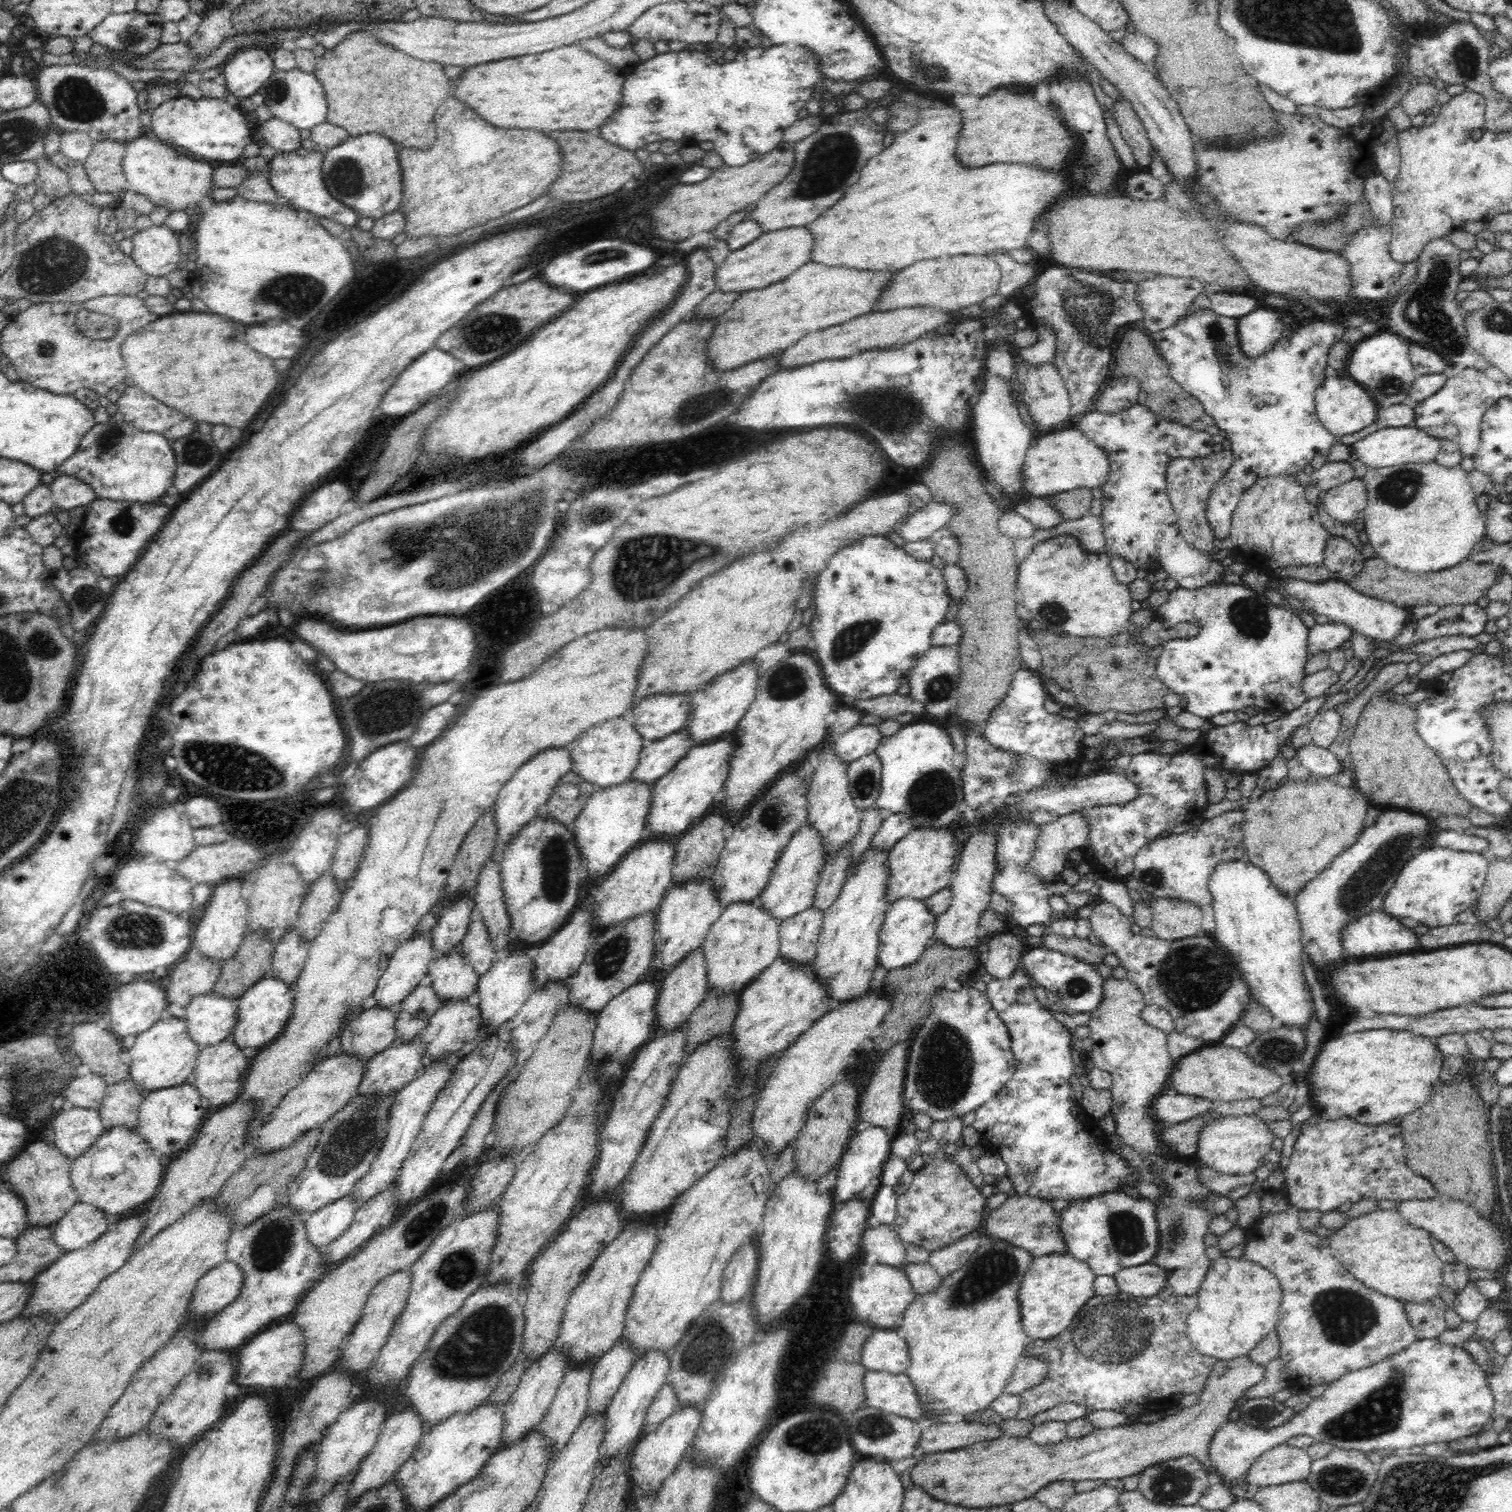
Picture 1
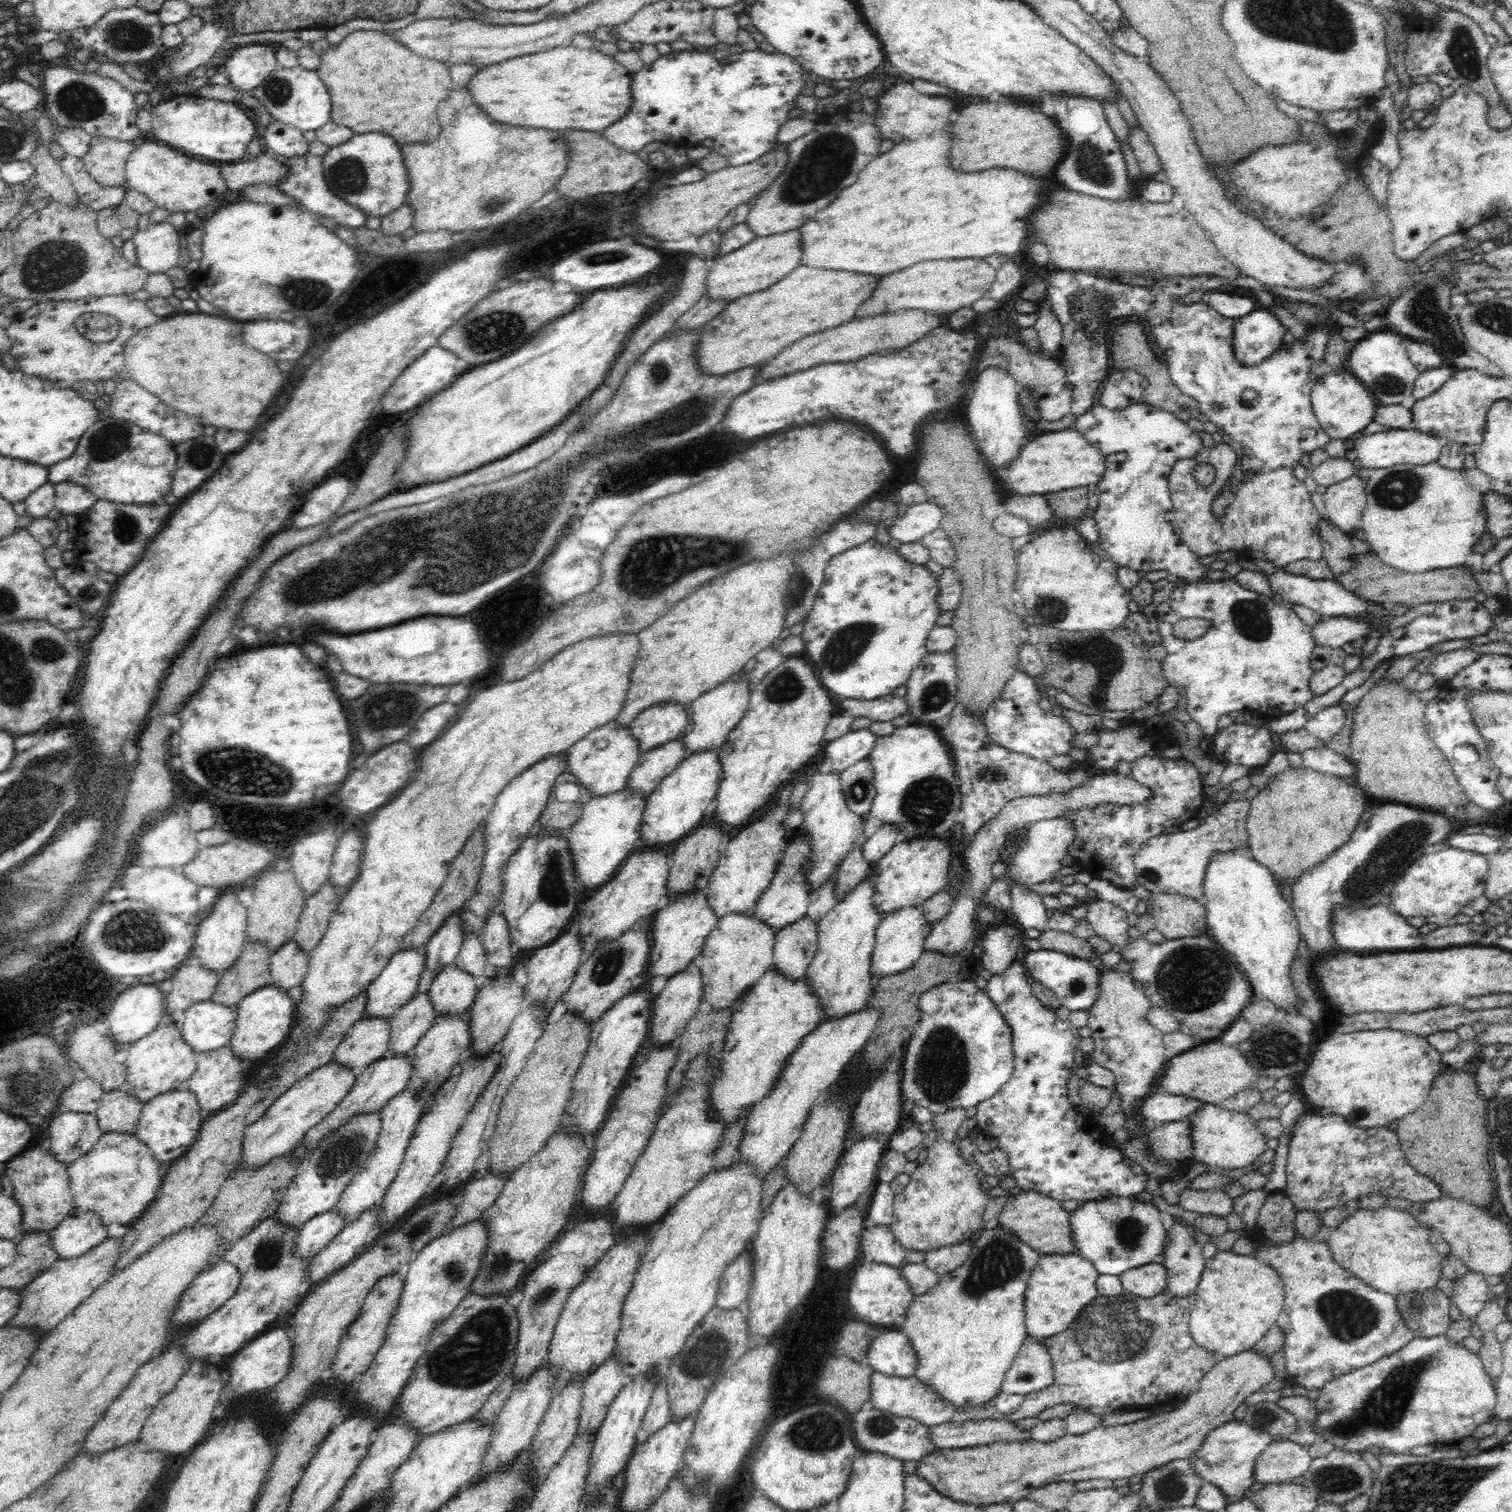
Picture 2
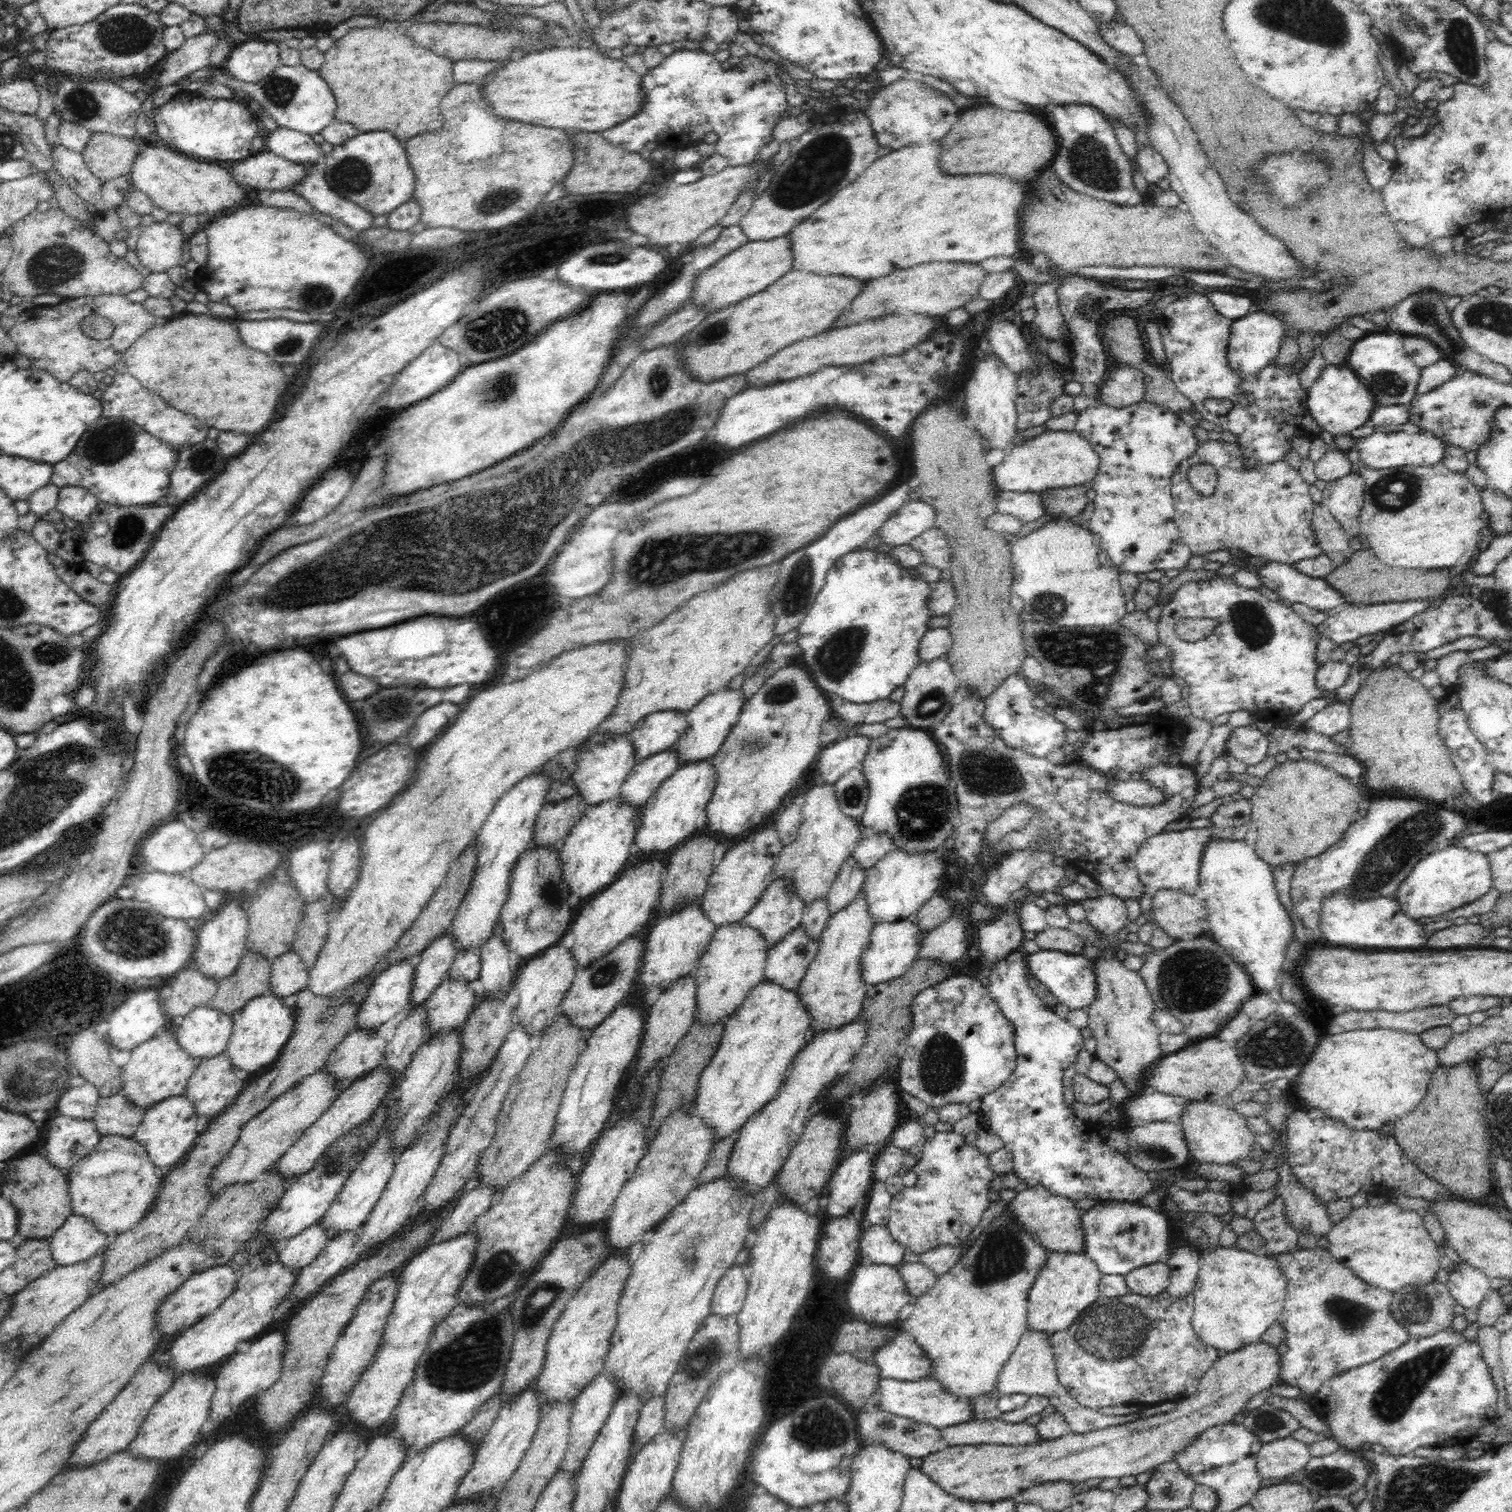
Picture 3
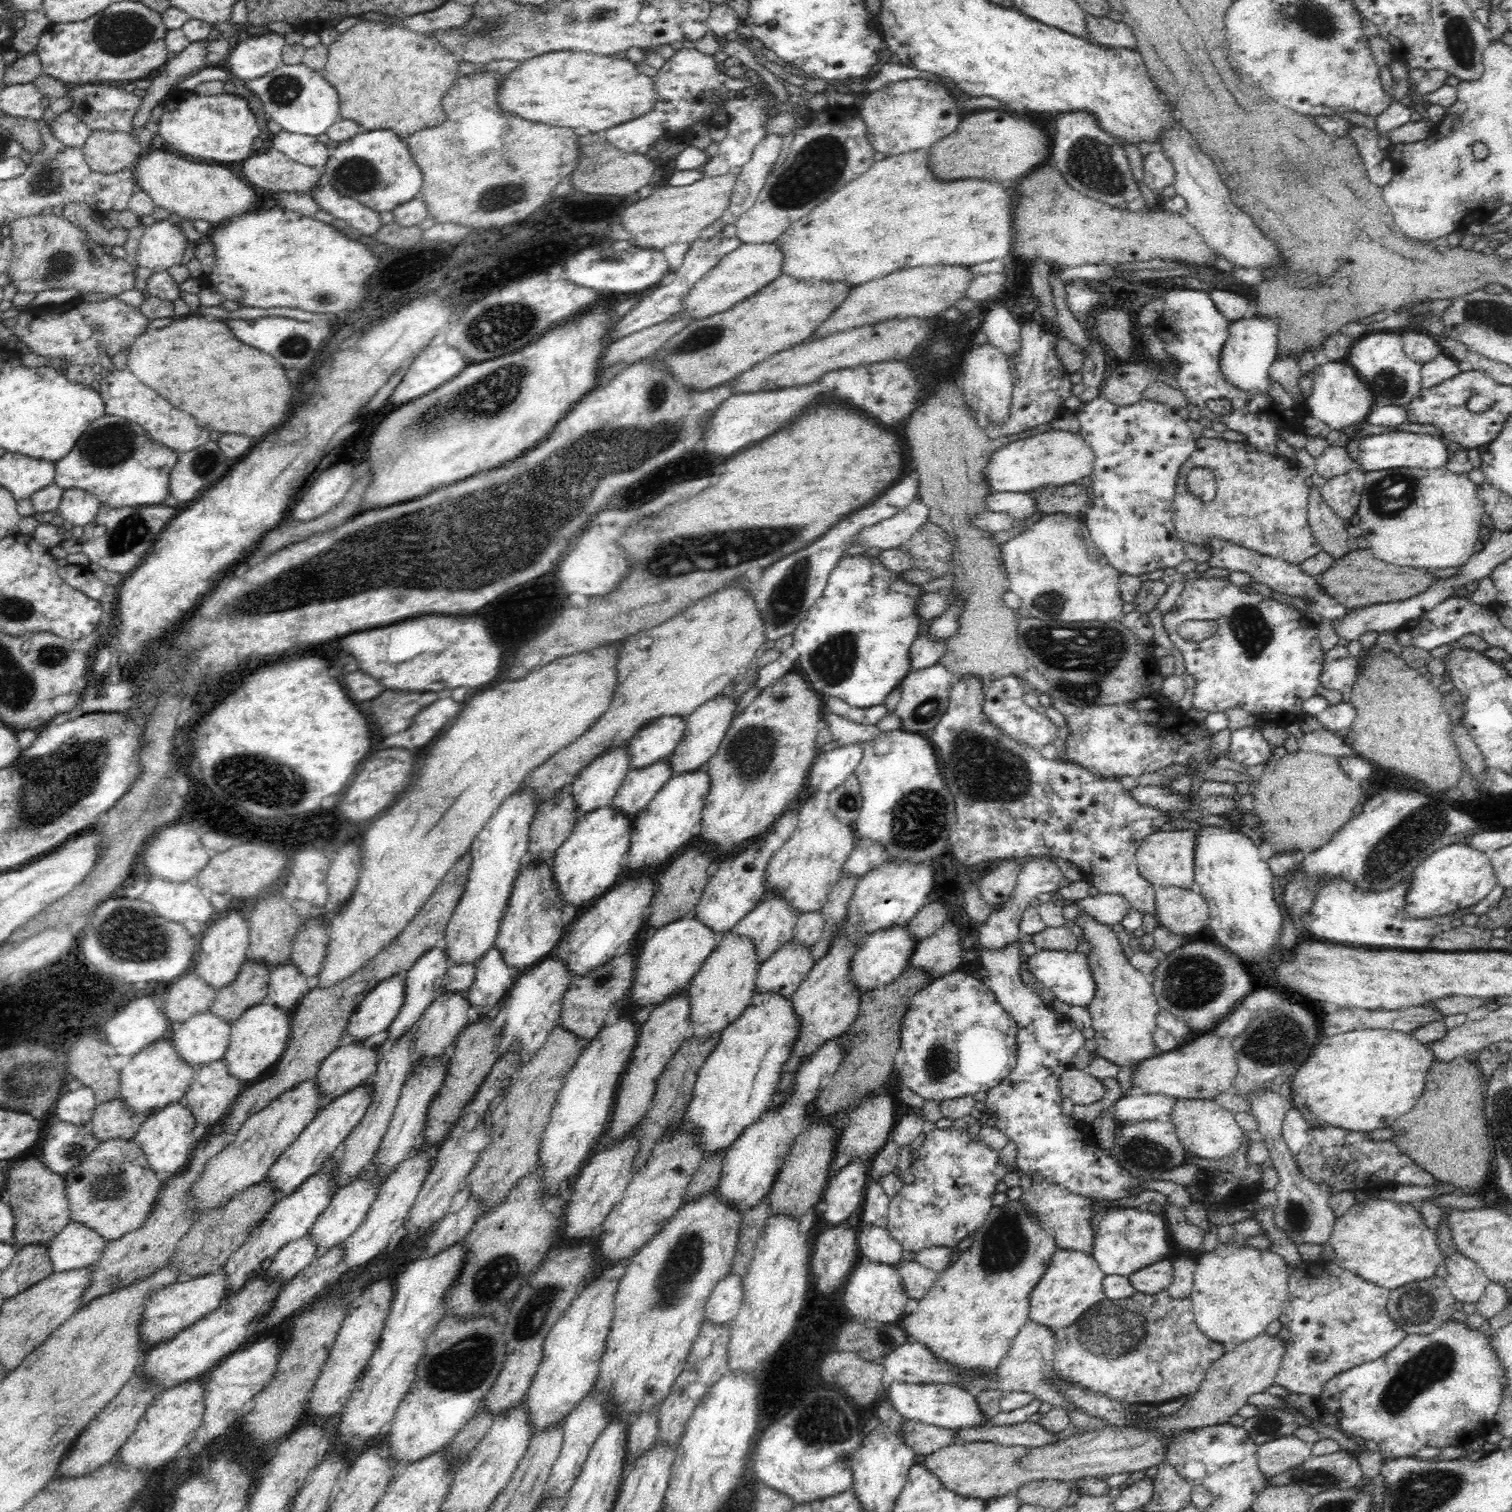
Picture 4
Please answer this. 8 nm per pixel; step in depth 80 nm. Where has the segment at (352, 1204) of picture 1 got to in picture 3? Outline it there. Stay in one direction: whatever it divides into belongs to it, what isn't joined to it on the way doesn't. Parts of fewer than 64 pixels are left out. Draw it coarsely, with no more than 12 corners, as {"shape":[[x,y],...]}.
{"shape":[[322,1221],[286,1240],[280,1261],[299,1273],[328,1241]]}

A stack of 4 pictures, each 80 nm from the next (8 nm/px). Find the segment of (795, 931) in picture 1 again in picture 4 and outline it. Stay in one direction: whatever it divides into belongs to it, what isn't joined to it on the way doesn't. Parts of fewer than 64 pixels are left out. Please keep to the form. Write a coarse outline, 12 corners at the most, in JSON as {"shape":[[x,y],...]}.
{"shape":[[794,939],[760,965],[754,990],[792,998],[814,964]]}

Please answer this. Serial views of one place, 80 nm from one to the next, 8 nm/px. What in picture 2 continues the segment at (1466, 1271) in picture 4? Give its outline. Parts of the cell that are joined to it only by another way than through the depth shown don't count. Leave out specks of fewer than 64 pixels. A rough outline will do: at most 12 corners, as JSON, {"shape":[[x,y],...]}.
{"shape":[[1469,1271],[1450,1298],[1475,1320],[1492,1298],[1486,1276]]}

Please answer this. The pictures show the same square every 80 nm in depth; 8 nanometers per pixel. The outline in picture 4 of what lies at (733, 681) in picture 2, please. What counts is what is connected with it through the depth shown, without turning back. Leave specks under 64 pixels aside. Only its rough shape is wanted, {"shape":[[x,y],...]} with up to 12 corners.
{"shape":[[733,695],[689,714],[669,756],[672,774],[694,772],[716,754],[734,718]]}

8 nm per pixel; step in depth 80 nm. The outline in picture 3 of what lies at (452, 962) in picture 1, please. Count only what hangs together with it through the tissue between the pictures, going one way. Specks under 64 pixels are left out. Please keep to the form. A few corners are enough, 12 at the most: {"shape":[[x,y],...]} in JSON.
{"shape":[[446,975],[422,1005],[428,1037],[462,1029],[476,1005],[468,981]]}

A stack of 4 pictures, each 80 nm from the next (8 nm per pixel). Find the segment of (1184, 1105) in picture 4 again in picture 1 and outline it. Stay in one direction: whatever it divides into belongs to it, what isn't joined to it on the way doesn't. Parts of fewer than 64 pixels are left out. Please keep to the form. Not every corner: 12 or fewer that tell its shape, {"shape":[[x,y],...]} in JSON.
{"shape":[[1256,1115],[1207,1118],[1195,1152],[1222,1174],[1250,1174],[1276,1138]]}

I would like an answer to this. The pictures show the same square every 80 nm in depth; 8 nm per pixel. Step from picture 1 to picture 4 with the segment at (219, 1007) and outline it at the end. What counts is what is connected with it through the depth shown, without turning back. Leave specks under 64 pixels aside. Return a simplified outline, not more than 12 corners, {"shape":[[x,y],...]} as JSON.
{"shape":[[208,1010],[168,1035],[198,1070],[223,1060],[231,1023]]}

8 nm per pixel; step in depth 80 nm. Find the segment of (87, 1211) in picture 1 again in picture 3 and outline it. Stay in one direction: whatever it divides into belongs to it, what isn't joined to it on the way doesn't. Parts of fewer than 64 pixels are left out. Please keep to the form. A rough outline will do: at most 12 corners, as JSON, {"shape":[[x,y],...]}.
{"shape":[[72,1213],[49,1243],[70,1266],[104,1250],[106,1235]]}

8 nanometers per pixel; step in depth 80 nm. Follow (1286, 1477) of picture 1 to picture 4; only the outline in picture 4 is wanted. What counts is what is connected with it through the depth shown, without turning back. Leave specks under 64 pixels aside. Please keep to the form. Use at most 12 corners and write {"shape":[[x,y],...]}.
{"shape":[[1293,1434],[1265,1442],[1254,1460],[1265,1476],[1311,1457],[1313,1443]]}

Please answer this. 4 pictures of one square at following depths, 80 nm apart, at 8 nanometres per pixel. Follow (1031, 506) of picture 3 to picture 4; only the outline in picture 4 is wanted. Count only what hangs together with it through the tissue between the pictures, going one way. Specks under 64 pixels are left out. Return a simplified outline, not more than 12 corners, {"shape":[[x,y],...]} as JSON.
{"shape":[[991,492],[984,504],[992,512],[1028,518],[1039,512],[1027,492]]}

